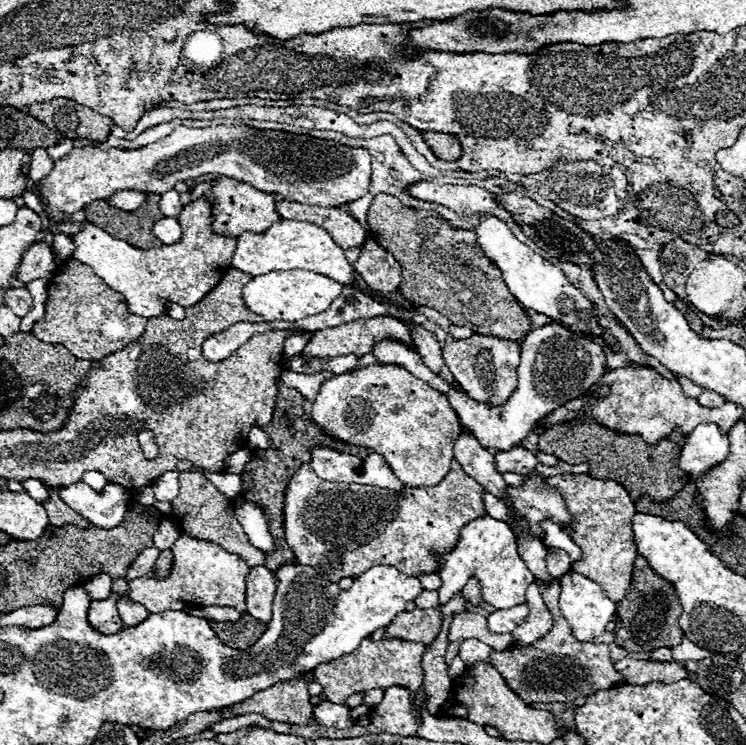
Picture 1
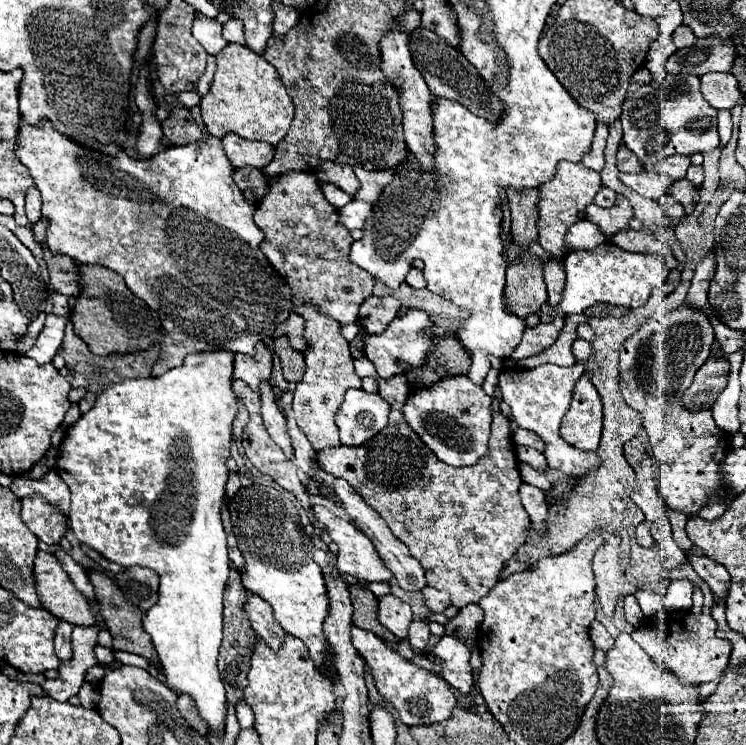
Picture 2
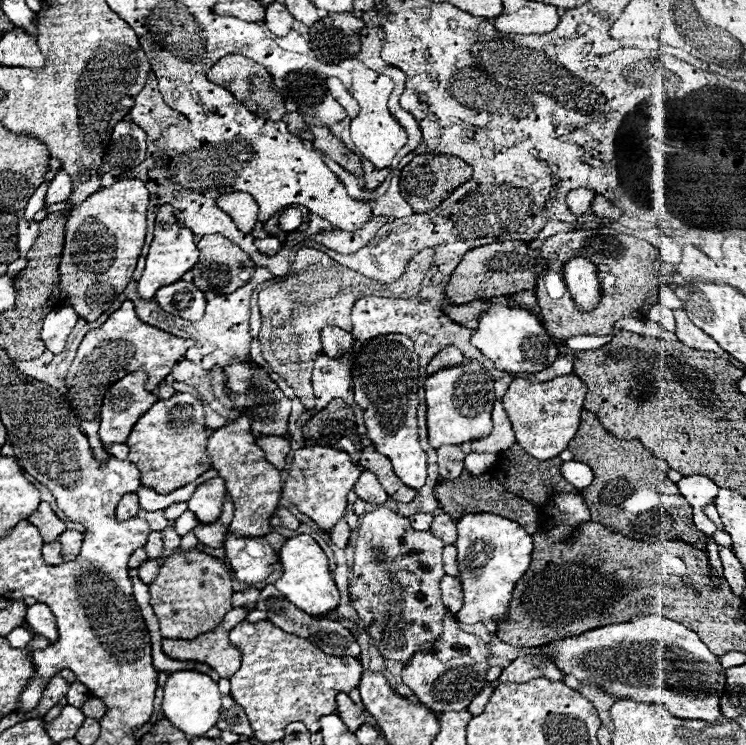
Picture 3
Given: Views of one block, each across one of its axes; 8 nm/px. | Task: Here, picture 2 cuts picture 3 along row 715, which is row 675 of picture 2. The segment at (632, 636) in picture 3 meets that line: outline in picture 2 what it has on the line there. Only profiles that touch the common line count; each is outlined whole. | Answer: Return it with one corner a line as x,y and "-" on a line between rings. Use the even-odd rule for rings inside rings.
662,610
660,614
646,618
642,626
636,626
632,638
652,656
654,662
664,664
682,684
704,684
716,680
730,658
730,642
720,640
716,636
716,620
710,614
694,614
690,610
-
664,616
664,624
668,626
666,642
656,640
656,624

